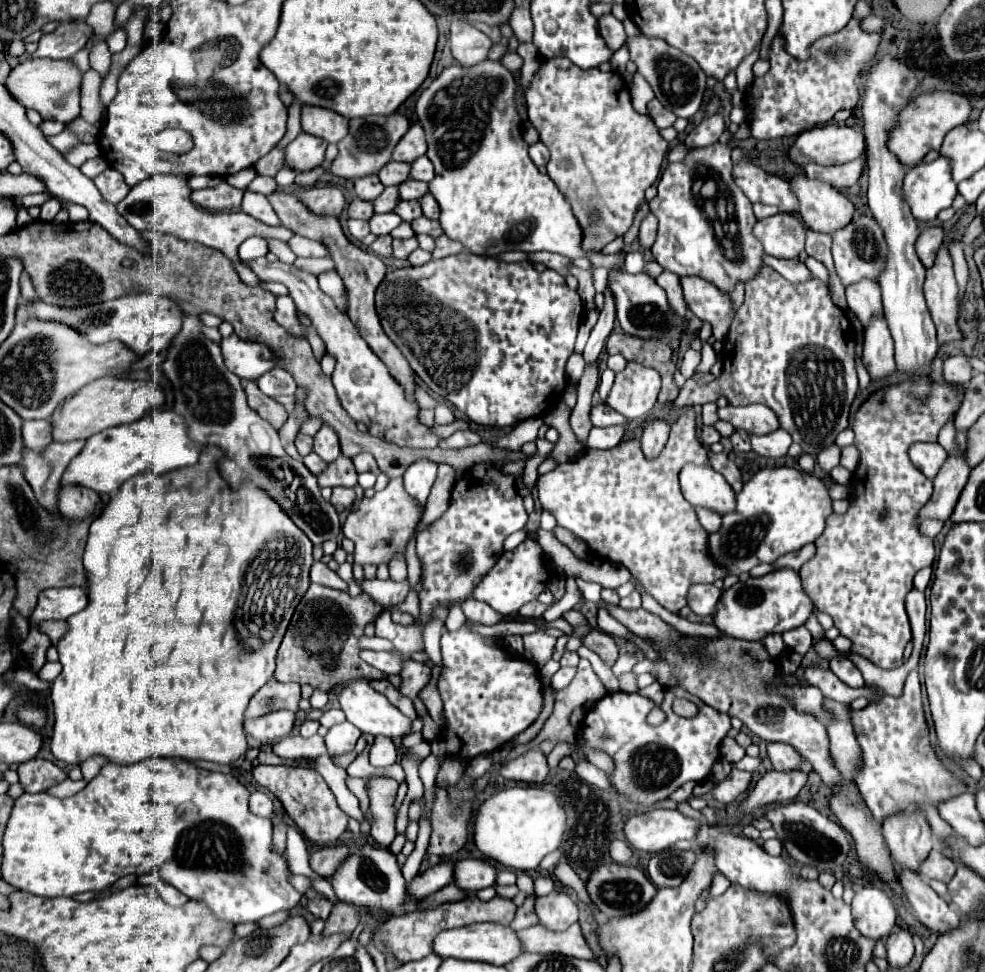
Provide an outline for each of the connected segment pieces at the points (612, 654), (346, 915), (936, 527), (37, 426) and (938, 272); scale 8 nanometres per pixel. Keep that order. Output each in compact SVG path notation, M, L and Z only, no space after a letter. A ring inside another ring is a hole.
M593 629L589 635L583 635L581 641L585 647L589 647L593 653L597 653L609 667L615 665L615 661L619 657L619 649L611 635L603 635L599 629Z
M339 901L335 903L329 919L325 921L325 935L331 933L351 933L355 927L359 925L359 919L355 917L355 909L351 909L351 905Z
M927 520L925 521L920 530L921 533L927 535L927 537L934 539L941 531L943 527L943 522L938 520Z
M31 419L21 423L23 443L35 451L43 451L51 441L51 423L47 419Z
M945 245L937 255L935 265L927 269L923 289L931 319L937 327L939 347L961 339L961 331L957 327L957 281L953 275L953 261Z

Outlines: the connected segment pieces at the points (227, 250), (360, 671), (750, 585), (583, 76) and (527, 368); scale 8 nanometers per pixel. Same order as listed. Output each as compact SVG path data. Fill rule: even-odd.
M156 174L135 185L129 191L129 195L117 205L117 211L129 221L129 225L133 225L139 231L153 229L159 233L169 233L169 235L181 237L185 241L197 241L207 247L219 249L221 253L225 253L225 257L231 259L241 281L251 287L259 287L263 281L251 269L247 269L245 265L239 263L237 245L241 245L247 237L253 237L253 235L265 237L265 239L281 239L281 241L289 241L293 237L293 233L289 229L285 229L283 225L269 227L269 225L261 223L259 219L242 211L209 212L201 207L195 207L191 203L188 179L172 174Z
M313 583L297 605L291 625L277 651L277 669L273 677L281 683L307 683L313 689L323 691L331 691L337 685L345 685L355 679L387 679L385 673L379 673L375 667L361 661L357 647L357 641L375 611L381 611L381 607L365 593L349 597L345 591L335 591Z
M783 567L757 579L749 577L747 581L739 581L733 587L725 589L719 597L719 605L715 607L713 623L721 633L729 637L759 641L771 633L785 633L803 625L813 613L813 609L815 607L811 599L803 591L799 573L789 567Z
M567 57L543 61L535 73L531 87L525 93L529 121L541 135L541 143L551 151L547 165L549 177L567 197L575 217L583 229L583 247L601 251L615 237L625 235L633 223L637 207L645 201L645 189L651 187L669 151L669 143L659 135L655 123L645 115L639 115L631 105L631 95L619 73L603 73L601 69L579 69Z
M459 253L459 255L451 255L445 259L433 259L429 263L425 263L423 267L407 267L407 269L393 269L387 271L385 279L381 281L381 285L377 287L377 313L381 319L381 325L387 333L387 337L401 349L401 353L405 355L405 359L409 361L411 369L417 373L417 377L437 395L441 395L443 399L451 401L469 421L475 421L479 425L487 425L487 427L513 427L529 417L537 417L547 413L555 403L555 391L557 391L557 401L561 401L561 395L567 387L567 377L565 377L565 363L569 359L569 355L573 353L573 345L577 339L577 329L579 323L583 319L583 303L577 291L569 289L565 283L565 277L559 275L553 269L545 269L545 271L535 271L533 265L529 261L519 261L519 263L503 263L491 257L479 257L479 255L471 255L471 253ZM431 297L437 299L437 303L431 303ZM415 303L425 303L429 315L423 317L417 309Z

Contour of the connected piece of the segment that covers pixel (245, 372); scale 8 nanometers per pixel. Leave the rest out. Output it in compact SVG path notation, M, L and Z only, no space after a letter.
M235 333L221 341L221 353L227 369L243 381L257 381L263 373L277 367L277 359L269 347L243 341Z

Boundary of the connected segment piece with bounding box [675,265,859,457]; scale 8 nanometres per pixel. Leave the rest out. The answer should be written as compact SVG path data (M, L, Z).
M761 267L757 277L745 285L745 303L735 313L729 333L723 343L723 373L717 381L707 385L695 385L691 379L683 385L675 403L693 405L699 395L699 405L725 397L729 405L751 405L763 403L771 407L781 427L793 437L795 443L809 455L817 455L825 447L835 443L839 431L849 427L849 409L857 393L857 371L855 371L855 331L849 317L831 301L827 287L819 279L807 283L789 283L775 269Z

